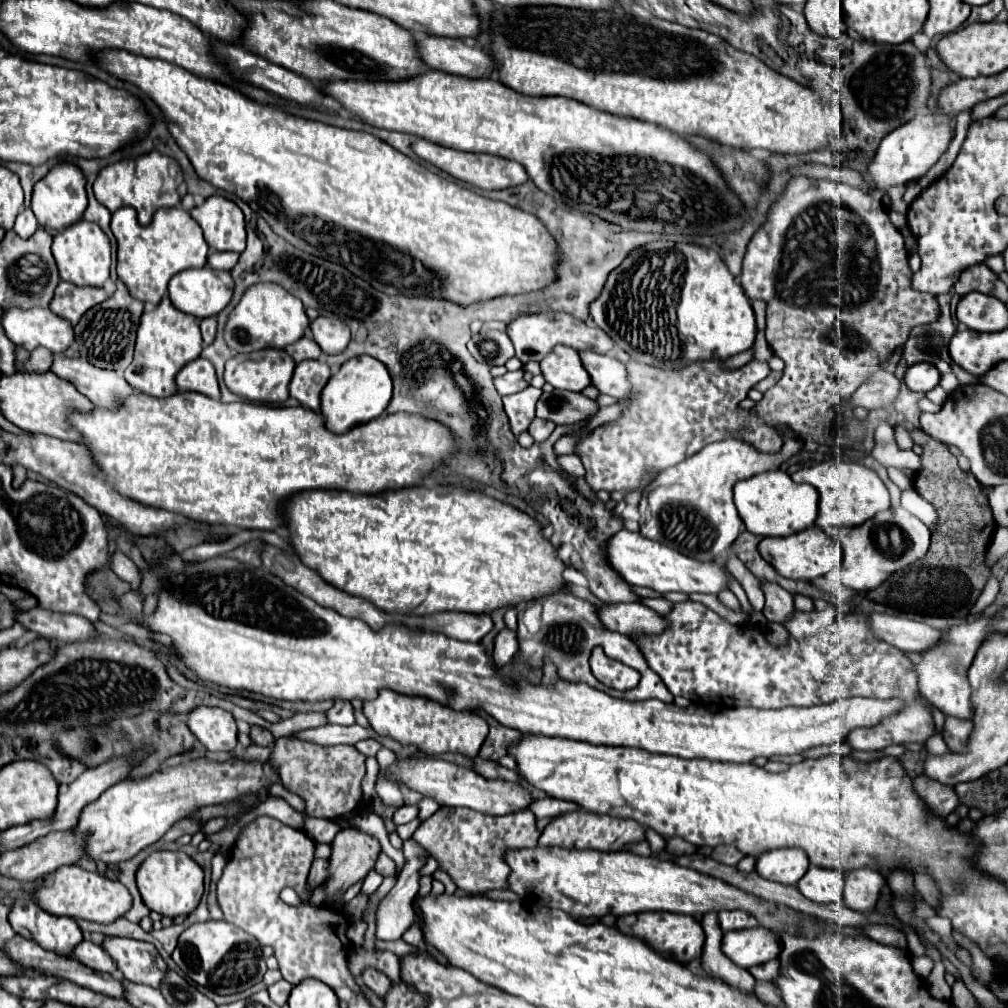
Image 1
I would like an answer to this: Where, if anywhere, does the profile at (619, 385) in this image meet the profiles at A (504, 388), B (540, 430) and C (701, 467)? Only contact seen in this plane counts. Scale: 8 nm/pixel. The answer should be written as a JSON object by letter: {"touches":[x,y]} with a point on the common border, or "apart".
{"A":"apart","B":"apart","C":"apart"}

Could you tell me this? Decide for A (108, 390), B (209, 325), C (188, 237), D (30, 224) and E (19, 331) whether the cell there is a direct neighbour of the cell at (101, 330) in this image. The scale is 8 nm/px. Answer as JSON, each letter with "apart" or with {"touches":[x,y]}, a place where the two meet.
{"A":{"touches":[97,366]},"B":"apart","C":{"touches":[130,293]},"D":"apart","E":{"touches":[73,335]}}

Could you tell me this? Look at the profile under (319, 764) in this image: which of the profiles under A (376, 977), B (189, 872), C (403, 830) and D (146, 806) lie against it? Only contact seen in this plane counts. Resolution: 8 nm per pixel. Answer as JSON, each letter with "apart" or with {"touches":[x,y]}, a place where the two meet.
{"A":"apart","B":"apart","C":"apart","D":{"touches":[275,771]}}

